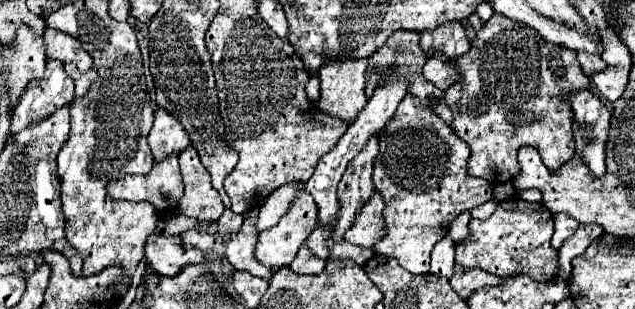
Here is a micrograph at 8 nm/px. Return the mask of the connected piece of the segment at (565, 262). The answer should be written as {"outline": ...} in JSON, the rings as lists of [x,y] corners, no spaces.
{"outline":[[[591,223],[591,225],[579,225],[579,229],[563,243],[563,247],[559,249],[559,273],[558,279],[568,280],[572,266],[572,260],[584,253],[590,243],[595,240],[599,235],[603,235],[601,225]]]}

